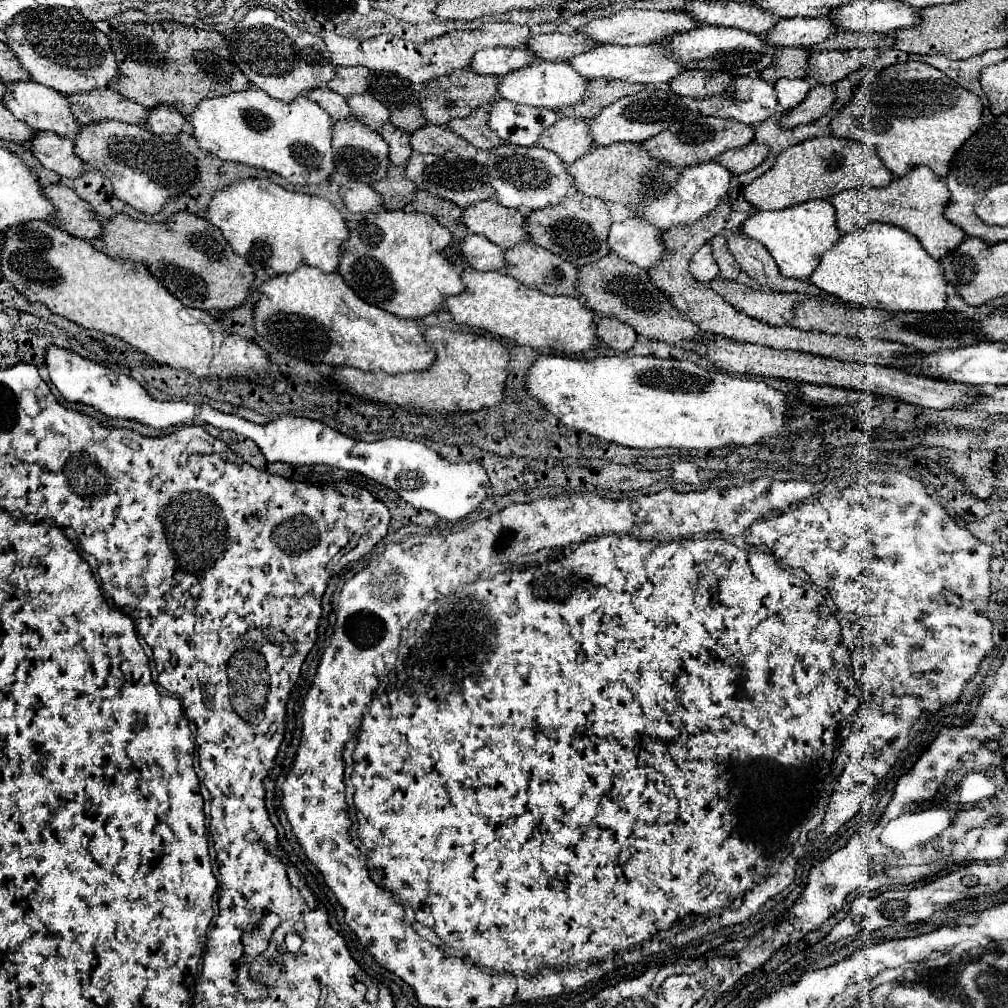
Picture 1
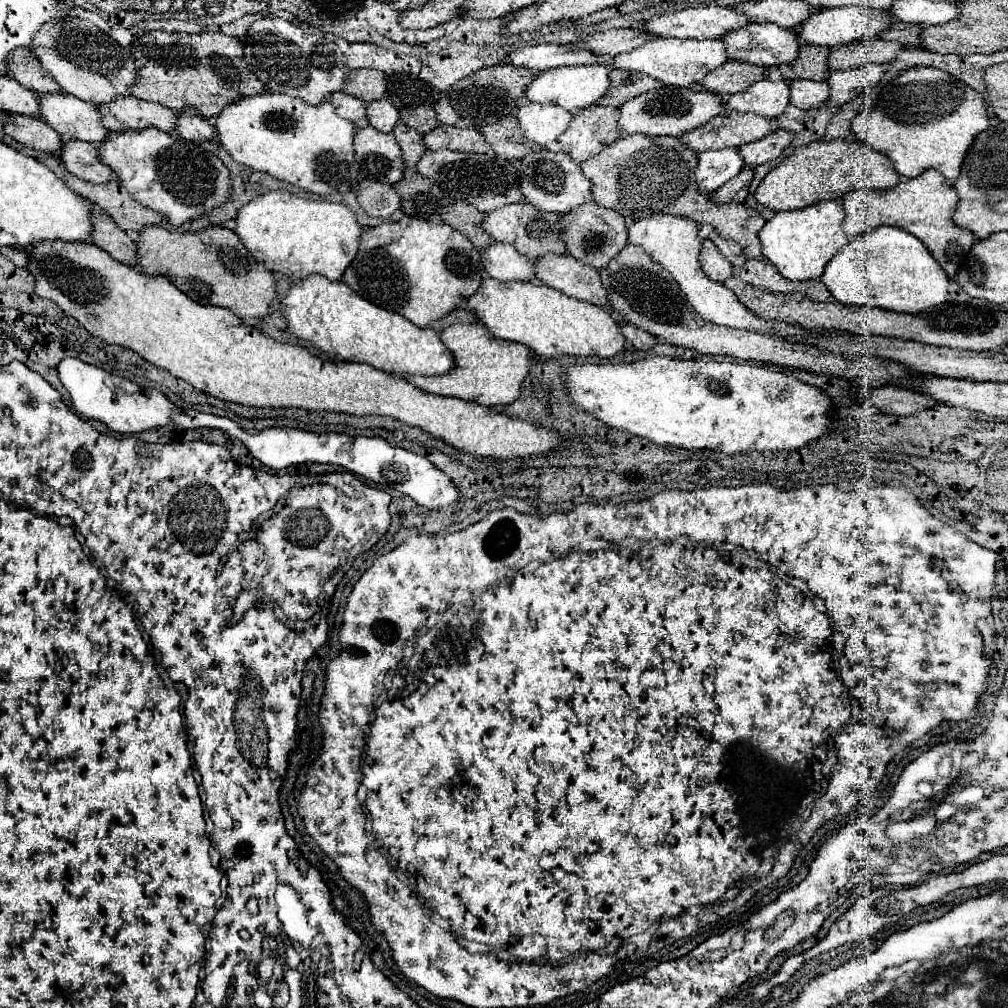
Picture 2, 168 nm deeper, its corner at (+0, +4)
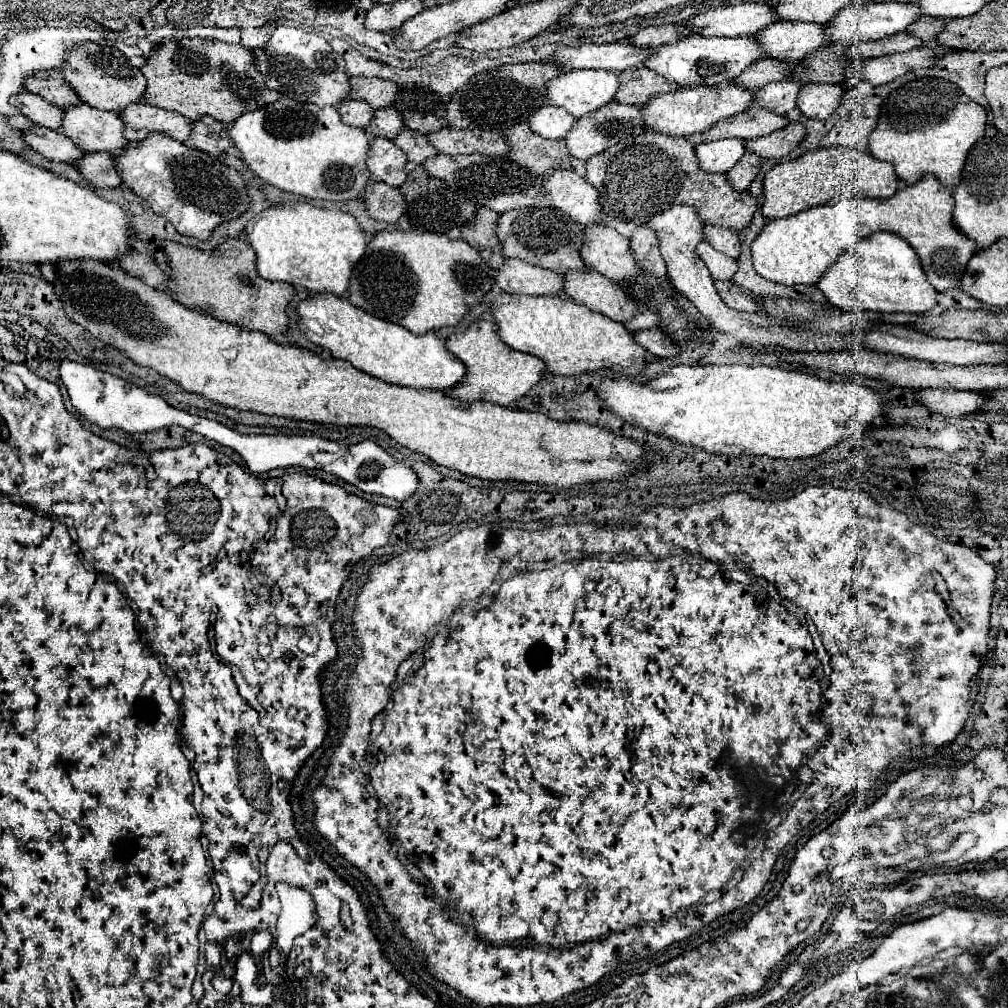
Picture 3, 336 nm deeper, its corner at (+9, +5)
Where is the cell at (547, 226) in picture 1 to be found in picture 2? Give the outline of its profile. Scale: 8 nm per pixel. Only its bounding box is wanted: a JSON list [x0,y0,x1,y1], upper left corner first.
[560,202,626,268]

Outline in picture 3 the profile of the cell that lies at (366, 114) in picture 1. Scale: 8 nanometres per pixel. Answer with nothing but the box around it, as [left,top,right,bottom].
[369,107,403,139]

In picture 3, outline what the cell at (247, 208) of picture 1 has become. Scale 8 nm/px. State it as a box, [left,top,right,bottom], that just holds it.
[245,203,367,297]

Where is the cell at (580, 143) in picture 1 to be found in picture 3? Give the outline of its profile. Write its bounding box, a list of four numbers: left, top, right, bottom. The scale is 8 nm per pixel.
[565,101,653,159]

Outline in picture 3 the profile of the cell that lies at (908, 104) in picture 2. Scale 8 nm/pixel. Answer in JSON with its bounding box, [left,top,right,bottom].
[869,79,987,187]

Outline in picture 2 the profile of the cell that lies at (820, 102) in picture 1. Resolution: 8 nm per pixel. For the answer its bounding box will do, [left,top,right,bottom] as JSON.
[828,64,886,106]

